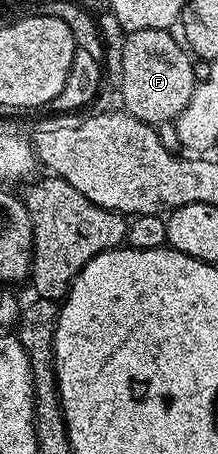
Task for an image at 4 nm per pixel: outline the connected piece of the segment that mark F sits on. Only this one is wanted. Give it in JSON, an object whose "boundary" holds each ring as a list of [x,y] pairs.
{"boundary":[[[143,29],[126,34],[123,45],[123,81],[119,94],[124,110],[139,121],[158,125],[176,120],[194,91],[193,63],[188,50],[173,40],[168,30]]]}

